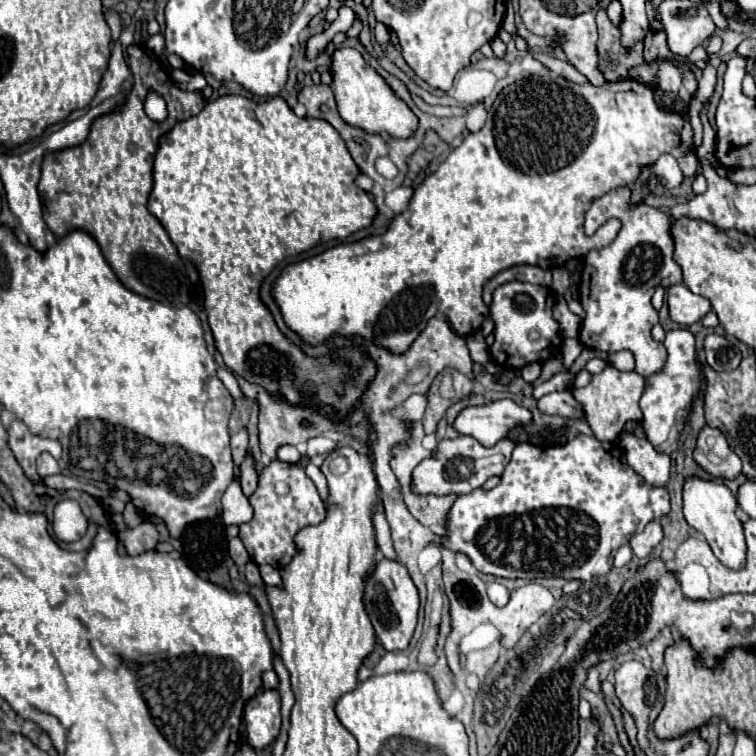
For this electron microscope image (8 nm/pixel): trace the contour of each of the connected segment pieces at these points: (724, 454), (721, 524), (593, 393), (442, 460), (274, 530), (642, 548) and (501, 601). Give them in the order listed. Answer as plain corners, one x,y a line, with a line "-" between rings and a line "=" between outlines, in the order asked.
705,426
699,432
697,448
693,452
695,462
709,474
719,478
735,478
741,472
739,456
729,448
723,432
=
697,476
685,478
683,516
689,526
693,526
697,532
705,536
713,554
729,568
741,568
745,564
745,536
741,520
735,516
735,508
737,500
721,480
703,480
=
607,366
601,374
595,374
585,388
571,388
571,394
579,402
595,438
599,442
613,442
627,420
641,420
639,398
643,390
645,378
641,378
637,372
619,372
613,366
=
457,436
445,438
437,444
435,452
419,462
411,474
411,490
415,494
435,494
435,496
449,496
449,494
467,494
473,488
485,484
489,476
501,476
505,464
511,458
515,442
511,438
499,440
495,446
485,448
471,436
=
305,454
301,464
289,464
281,460
271,460
259,474
259,486
249,496
249,502
255,510
253,520
239,526
239,538
245,544
251,560
255,564
269,564
277,570
285,568
293,556
299,552
295,544
295,536
301,528
309,524
319,524
325,520
325,504
321,504
319,492
313,480
305,474
305,464
309,464
309,456
=
651,520
643,532
637,532
631,540
629,540
629,546
633,550
633,554
637,558
645,558
649,556
649,552
661,542
663,538
663,530
661,530
661,524
657,520
=
497,582
487,586
487,594
489,594
489,600
499,608
503,608
509,602
509,590

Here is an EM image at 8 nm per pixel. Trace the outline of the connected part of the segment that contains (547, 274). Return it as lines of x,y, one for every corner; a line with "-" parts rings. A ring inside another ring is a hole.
519,264
519,266
511,266
499,274
495,274
483,288
483,302
487,306
491,306
491,294
497,286
509,282
509,280
523,280
523,282
531,282
531,284
539,284
539,286
551,286
551,270
543,270
539,266
531,266
531,264

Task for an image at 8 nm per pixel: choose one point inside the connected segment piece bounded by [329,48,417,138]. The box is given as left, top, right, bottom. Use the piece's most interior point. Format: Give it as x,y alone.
364,100

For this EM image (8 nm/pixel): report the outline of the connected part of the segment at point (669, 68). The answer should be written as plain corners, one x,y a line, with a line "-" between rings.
661,62
657,86
665,88
665,90
673,90
673,92
679,90
679,86
681,86
681,72
677,70
677,66
673,62

